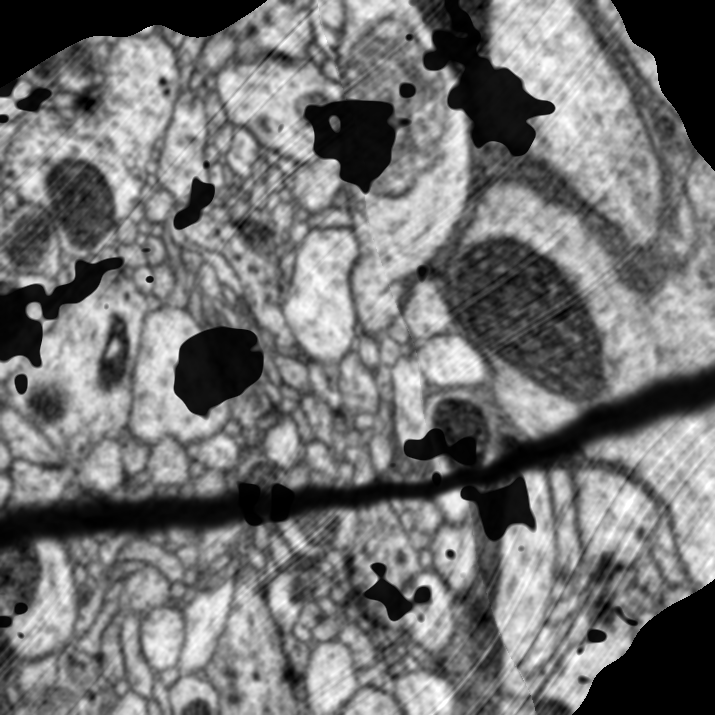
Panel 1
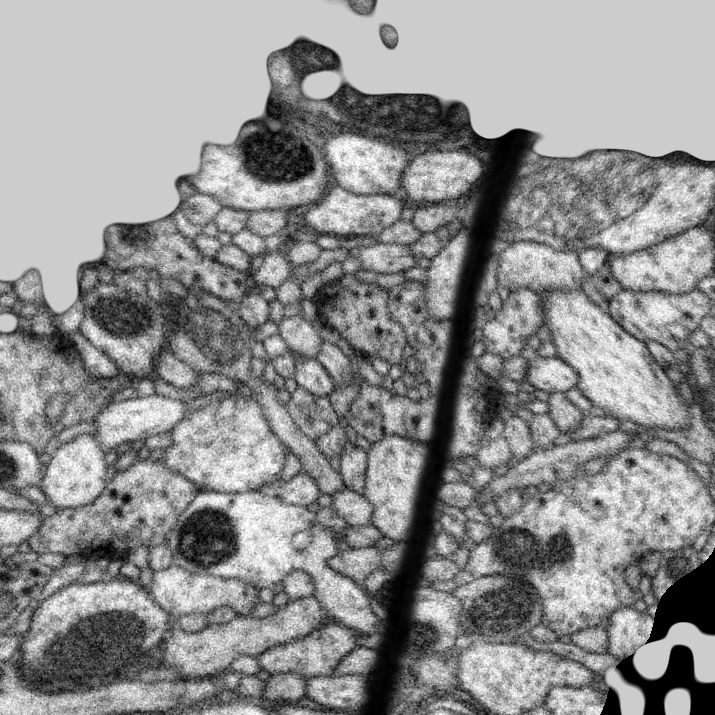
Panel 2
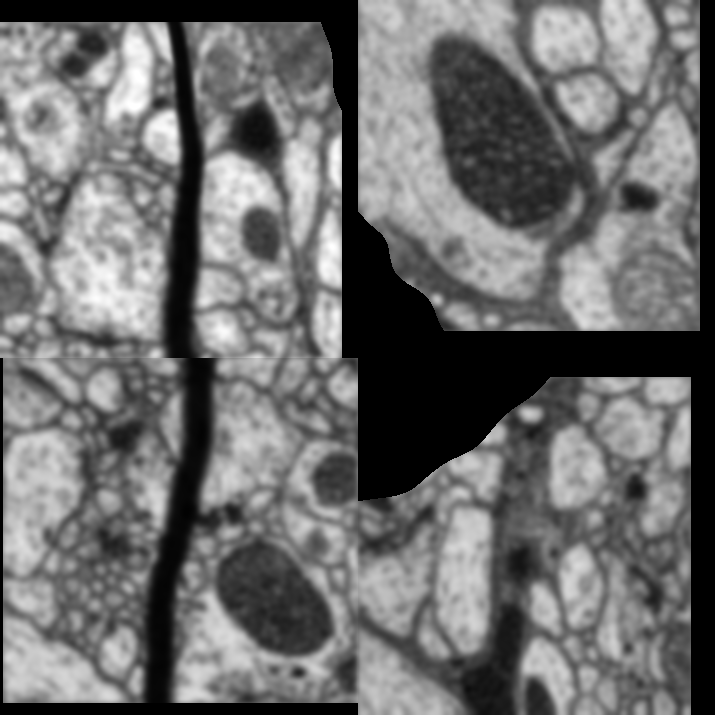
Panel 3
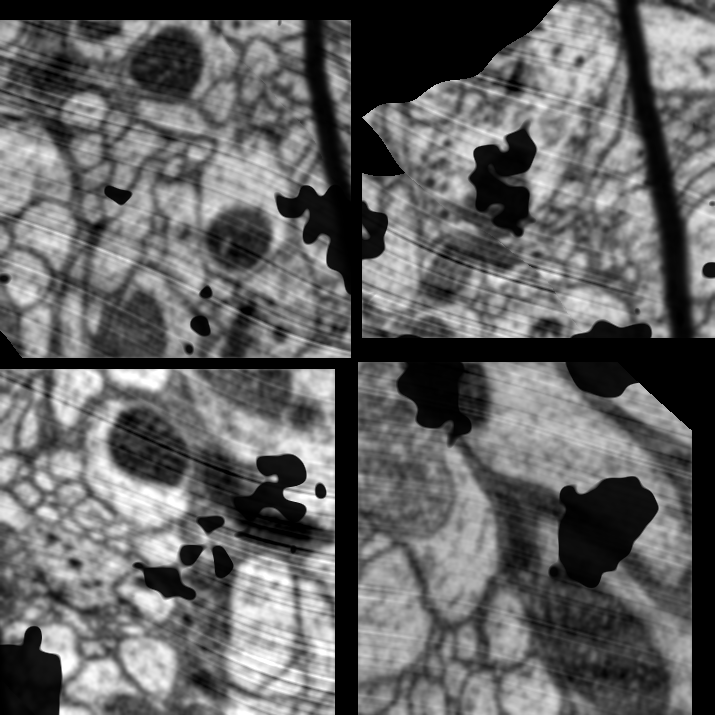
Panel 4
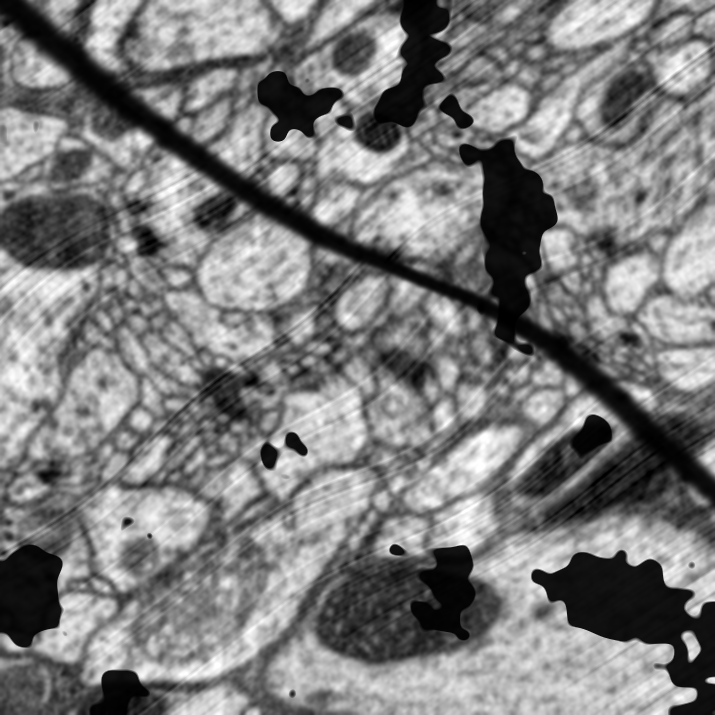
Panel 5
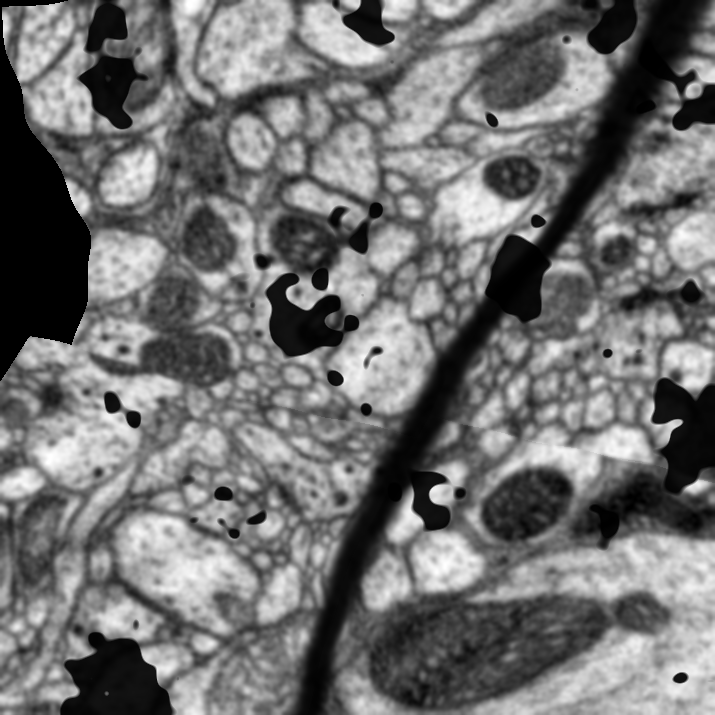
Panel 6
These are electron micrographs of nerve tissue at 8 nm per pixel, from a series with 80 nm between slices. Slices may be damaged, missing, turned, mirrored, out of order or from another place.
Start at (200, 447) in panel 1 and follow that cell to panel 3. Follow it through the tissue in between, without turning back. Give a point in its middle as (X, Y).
(157, 360)

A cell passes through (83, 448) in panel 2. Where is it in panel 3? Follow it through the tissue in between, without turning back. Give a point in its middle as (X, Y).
(174, 134)

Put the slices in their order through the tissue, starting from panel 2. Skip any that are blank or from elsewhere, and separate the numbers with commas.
2, 4, 6, 1, 5, 3

